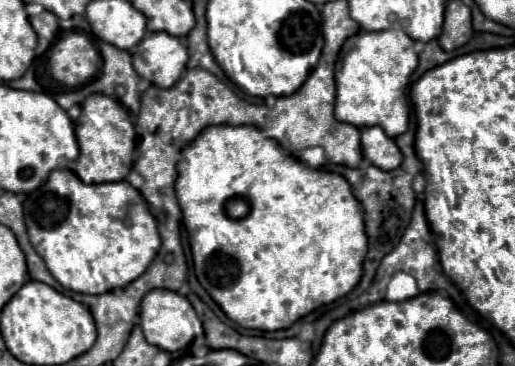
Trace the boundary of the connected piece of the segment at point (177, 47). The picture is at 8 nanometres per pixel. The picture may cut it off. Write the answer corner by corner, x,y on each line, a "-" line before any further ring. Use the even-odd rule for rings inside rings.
167,32
147,34
133,48
135,72
159,88
171,88
181,78
187,60
187,48

